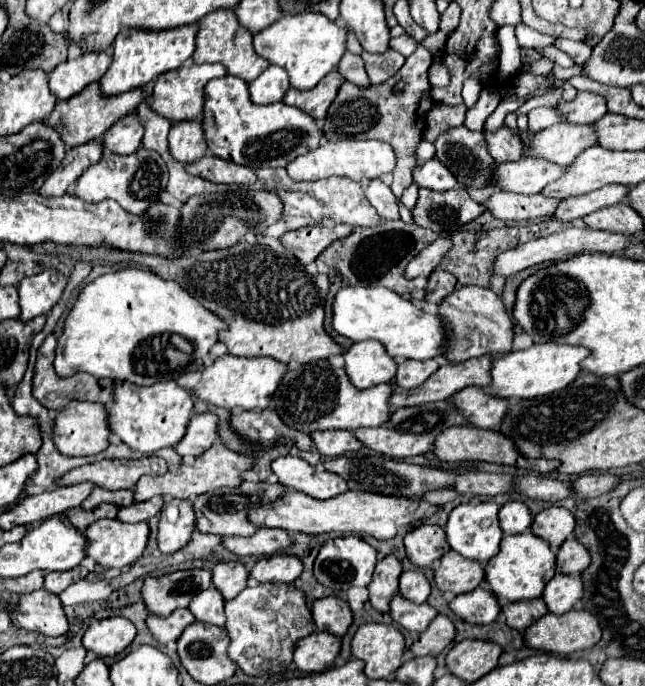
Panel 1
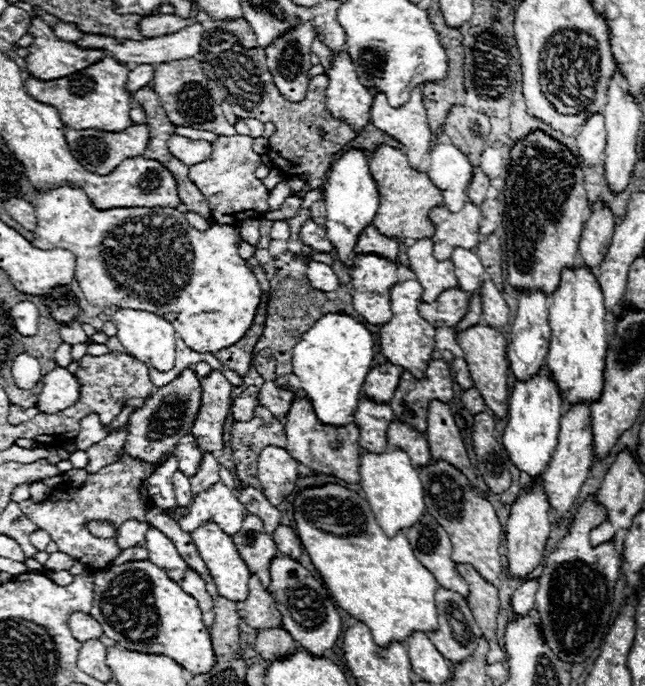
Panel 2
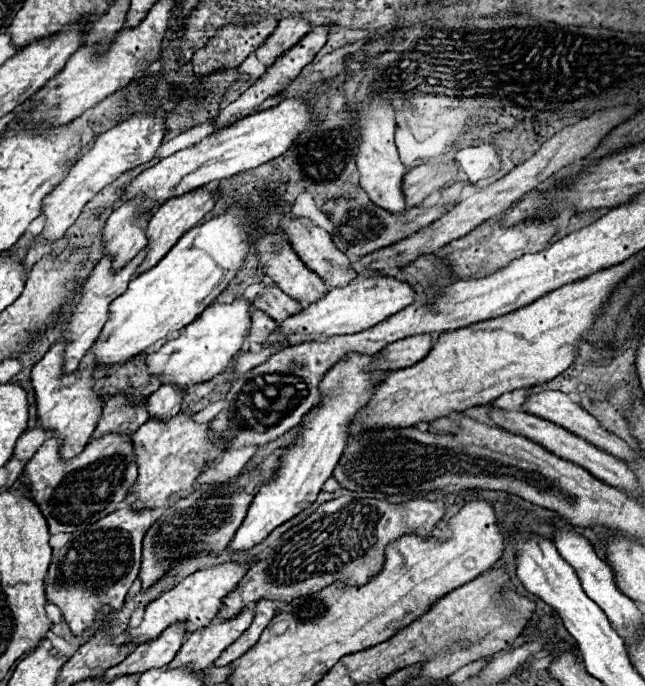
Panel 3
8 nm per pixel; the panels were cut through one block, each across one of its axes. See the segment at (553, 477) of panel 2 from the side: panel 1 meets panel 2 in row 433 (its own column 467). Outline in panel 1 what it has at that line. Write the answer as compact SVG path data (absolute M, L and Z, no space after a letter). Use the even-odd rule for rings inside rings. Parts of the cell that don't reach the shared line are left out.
M448 550L440 558L438 568L434 570L434 582L442 592L446 592L446 590L450 590L454 594L470 592L482 580L484 580L484 570L482 570L480 562L462 558L454 550Z

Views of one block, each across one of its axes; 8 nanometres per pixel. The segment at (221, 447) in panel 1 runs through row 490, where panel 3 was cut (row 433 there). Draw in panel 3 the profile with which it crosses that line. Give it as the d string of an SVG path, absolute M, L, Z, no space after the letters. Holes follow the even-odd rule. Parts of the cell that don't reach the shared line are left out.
M178 414L168 422L148 420L132 434L132 444L138 464L138 478L128 488L128 494L136 496L136 502L132 502L134 510L164 508L170 496L192 488L204 468L210 462L216 462L216 456L220 454L218 446L212 448L212 444L208 444L208 424L196 424L192 414Z

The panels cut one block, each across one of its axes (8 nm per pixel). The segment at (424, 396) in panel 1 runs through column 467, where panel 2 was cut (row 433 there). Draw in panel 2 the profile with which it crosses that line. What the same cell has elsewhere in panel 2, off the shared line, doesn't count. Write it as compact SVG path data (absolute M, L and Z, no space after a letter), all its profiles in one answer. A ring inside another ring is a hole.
M360 400L354 412L354 424L360 430L360 446L368 452L382 454L388 450L386 432L394 414L388 404L370 404L370 400Z

